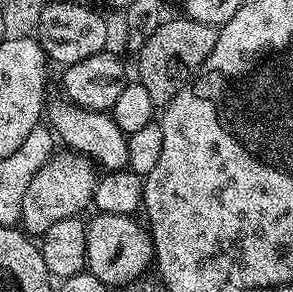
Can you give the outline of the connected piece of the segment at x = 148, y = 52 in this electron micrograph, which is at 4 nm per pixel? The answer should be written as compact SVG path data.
M178 16L170 22L169 19L162 21L160 26L143 39L140 43L141 51L137 54L135 78L143 84L143 88L147 88L154 107L164 108L201 69L207 56L211 56L211 48L215 48L217 32L218 27Z

